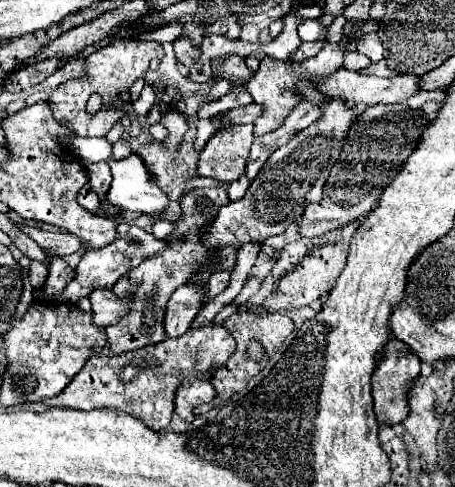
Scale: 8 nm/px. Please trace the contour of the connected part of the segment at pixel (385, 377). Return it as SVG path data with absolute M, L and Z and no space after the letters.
M392 340L386 344L384 356L378 360L378 368L372 376L372 396L374 396L374 414L378 424L394 426L406 418L406 388L410 388L410 380L420 376L420 360L414 354L406 352L408 348L400 340Z

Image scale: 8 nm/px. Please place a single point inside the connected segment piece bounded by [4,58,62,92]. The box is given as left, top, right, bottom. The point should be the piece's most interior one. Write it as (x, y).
(27, 76)

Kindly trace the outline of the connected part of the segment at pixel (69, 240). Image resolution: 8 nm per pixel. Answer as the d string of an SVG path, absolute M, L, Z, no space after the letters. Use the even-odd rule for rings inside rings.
M20 226L24 232L28 232L32 236L32 240L36 240L36 244L44 250L50 250L58 256L68 256L74 254L78 250L88 250L86 244L82 244L82 240L78 240L78 236L70 236L68 232L48 232L42 228L32 228L32 226Z

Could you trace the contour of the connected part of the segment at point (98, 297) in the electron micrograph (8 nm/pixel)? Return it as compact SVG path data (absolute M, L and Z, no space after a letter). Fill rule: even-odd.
M94 290L90 294L94 322L100 326L110 326L116 320L122 320L126 310L130 310L130 300L118 300L110 290Z

